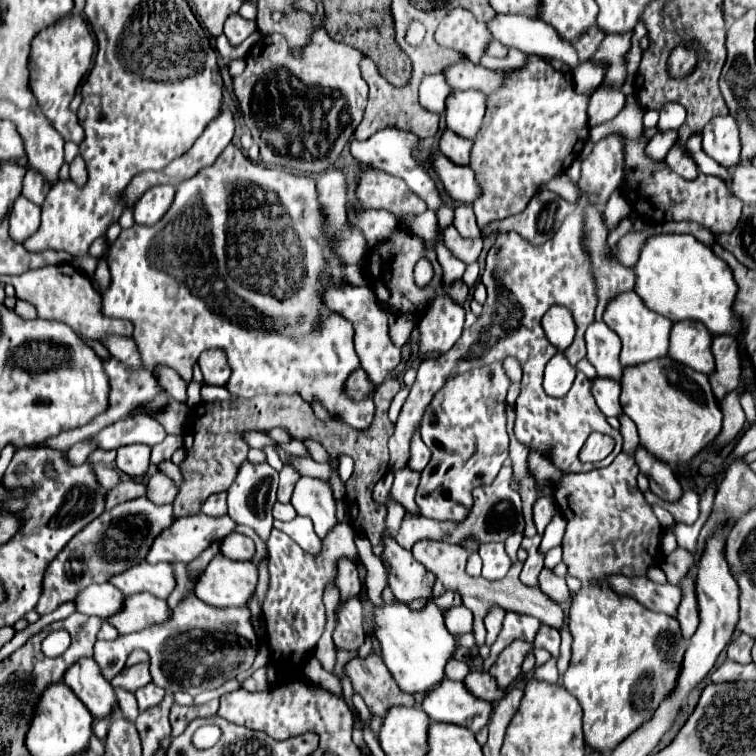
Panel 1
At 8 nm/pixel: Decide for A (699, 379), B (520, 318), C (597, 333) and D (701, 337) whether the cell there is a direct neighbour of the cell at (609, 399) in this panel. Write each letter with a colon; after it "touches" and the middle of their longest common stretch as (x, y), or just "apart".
A: touches (619, 397)
B: touches (595, 402)
C: touches (609, 377)
D: apart

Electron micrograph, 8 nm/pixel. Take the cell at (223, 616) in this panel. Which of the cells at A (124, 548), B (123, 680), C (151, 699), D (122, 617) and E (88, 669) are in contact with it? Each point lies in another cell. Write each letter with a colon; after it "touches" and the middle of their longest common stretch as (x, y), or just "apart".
A: apart
B: touches (151, 670)
C: touches (160, 686)
D: touches (147, 626)
E: touches (100, 669)

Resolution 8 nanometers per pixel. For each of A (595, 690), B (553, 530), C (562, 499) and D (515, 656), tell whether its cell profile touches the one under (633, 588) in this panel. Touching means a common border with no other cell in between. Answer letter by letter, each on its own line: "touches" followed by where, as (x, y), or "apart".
A: touches (637, 601)
B: apart
C: touches (624, 574)
D: apart

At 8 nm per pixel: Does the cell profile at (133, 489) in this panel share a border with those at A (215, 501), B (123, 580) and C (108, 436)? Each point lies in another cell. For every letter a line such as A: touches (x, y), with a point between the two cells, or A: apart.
A: apart
B: apart
C: apart

